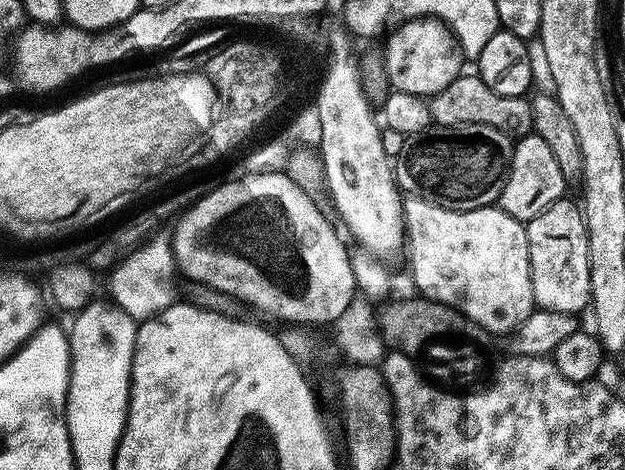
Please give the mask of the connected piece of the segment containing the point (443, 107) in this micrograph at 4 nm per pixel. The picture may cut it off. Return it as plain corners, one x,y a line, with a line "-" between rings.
461,74
449,86
430,97
431,119
440,129
455,130
458,124
479,124
480,129
496,128
512,138
532,135
531,101
527,96
506,96
489,90
477,74

